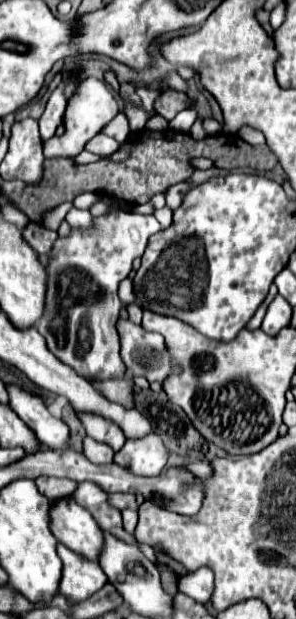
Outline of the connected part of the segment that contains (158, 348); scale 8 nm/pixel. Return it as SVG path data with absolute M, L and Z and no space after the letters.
M118 321L120 335L120 355L132 375L142 375L150 383L164 383L166 377L178 373L164 345L164 337L158 333L148 333L140 325L130 321Z

